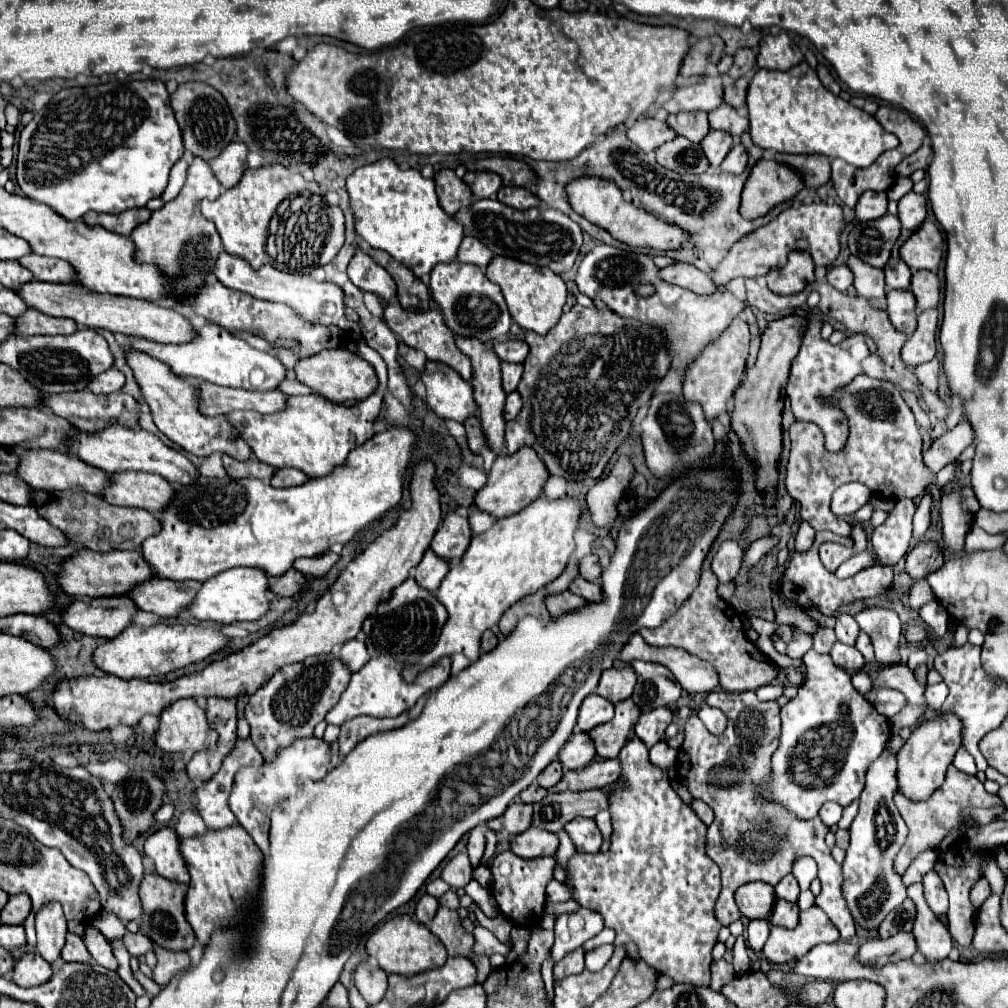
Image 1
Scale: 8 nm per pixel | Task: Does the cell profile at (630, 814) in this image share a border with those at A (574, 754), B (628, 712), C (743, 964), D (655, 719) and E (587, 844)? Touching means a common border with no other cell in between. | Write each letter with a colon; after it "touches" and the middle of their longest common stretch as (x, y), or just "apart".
A: apart
B: touches (624, 745)
C: apart
D: touches (642, 742)
E: touches (588, 853)

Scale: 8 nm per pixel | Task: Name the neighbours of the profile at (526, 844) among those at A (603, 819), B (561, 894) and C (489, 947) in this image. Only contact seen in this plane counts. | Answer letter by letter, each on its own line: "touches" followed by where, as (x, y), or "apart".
A: apart
B: apart
C: apart

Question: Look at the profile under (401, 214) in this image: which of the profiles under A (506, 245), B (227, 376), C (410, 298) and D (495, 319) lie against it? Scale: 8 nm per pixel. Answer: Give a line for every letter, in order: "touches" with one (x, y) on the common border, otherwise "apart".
A: touches (460, 224)
B: apart
C: touches (397, 261)
D: touches (441, 263)

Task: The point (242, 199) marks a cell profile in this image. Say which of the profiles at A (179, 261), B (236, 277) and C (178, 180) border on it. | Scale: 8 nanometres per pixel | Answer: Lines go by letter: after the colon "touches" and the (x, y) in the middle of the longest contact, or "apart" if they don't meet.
A: touches (211, 220)
B: touches (247, 260)
C: apart

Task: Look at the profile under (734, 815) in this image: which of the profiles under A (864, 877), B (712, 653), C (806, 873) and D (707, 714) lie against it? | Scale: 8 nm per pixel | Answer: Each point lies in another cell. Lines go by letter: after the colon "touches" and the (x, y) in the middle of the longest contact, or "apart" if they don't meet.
A: touches (844, 897)
B: touches (736, 692)
C: touches (811, 857)
D: touches (703, 722)

